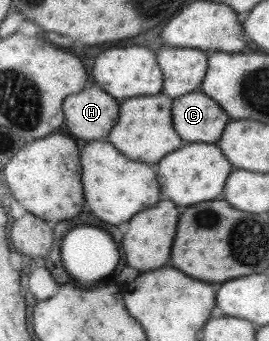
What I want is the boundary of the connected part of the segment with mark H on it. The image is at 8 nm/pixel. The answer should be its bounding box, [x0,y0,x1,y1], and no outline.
[64,87,119,139]

